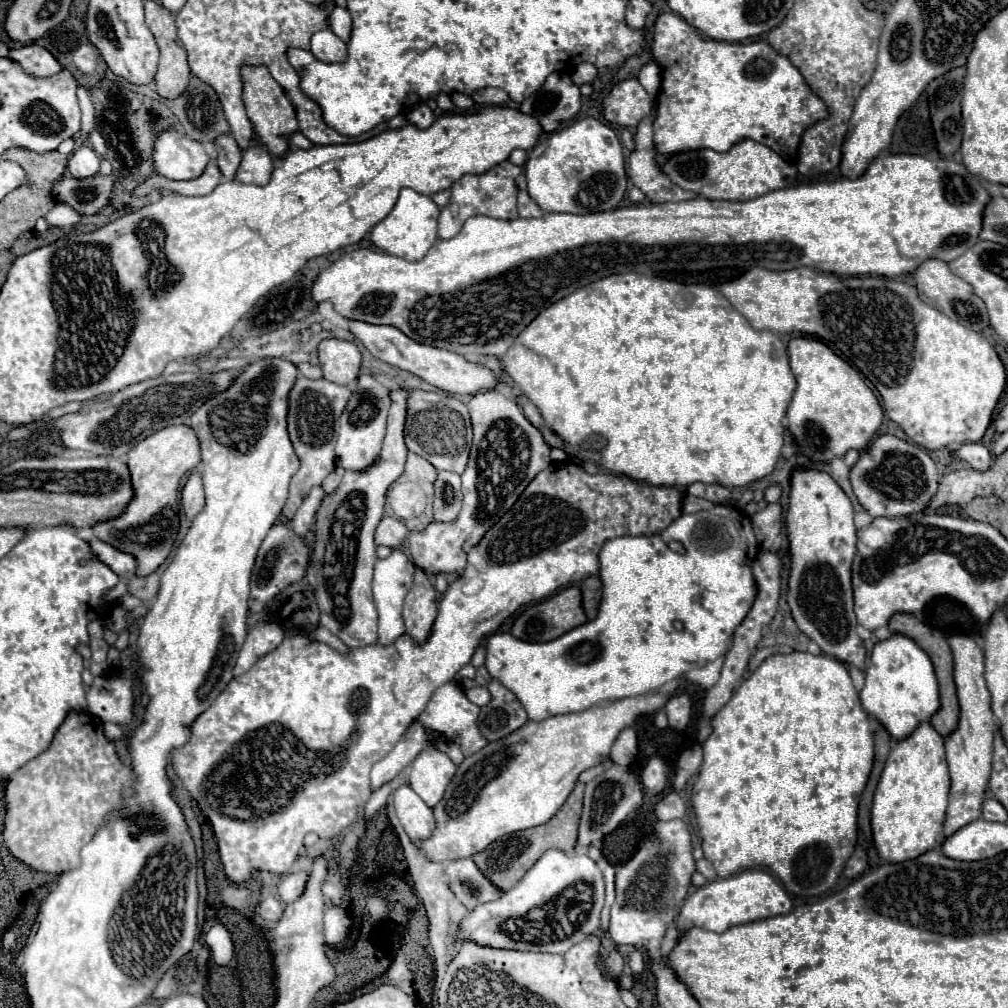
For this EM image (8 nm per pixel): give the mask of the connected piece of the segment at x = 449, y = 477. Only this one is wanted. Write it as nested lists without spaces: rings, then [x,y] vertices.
[[[439,471],[435,481],[435,503],[433,503],[433,519],[441,523],[451,523],[457,519],[461,511],[461,477],[457,473]]]

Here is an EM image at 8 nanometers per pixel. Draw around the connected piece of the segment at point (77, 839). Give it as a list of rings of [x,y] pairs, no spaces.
[[[71,713],[55,733],[51,747],[9,777],[5,845],[15,859],[37,871],[61,875],[77,869],[81,847],[105,823],[105,813],[121,809],[121,799],[129,793],[133,793],[133,771],[115,755],[115,745],[105,739],[101,721],[95,717],[93,737],[93,715]]]

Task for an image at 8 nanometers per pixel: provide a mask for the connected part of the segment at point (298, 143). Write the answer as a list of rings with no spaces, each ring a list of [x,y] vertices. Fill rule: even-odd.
[[[293,133],[293,135],[289,135],[287,137],[287,143],[289,143],[289,147],[291,149],[309,149],[313,143],[303,135],[303,133]]]

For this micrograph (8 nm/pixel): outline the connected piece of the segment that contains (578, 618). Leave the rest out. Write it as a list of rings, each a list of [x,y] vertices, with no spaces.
[[[571,585],[551,599],[529,607],[513,623],[511,635],[529,643],[545,643],[583,625],[585,621],[587,617],[581,605],[581,591]]]

